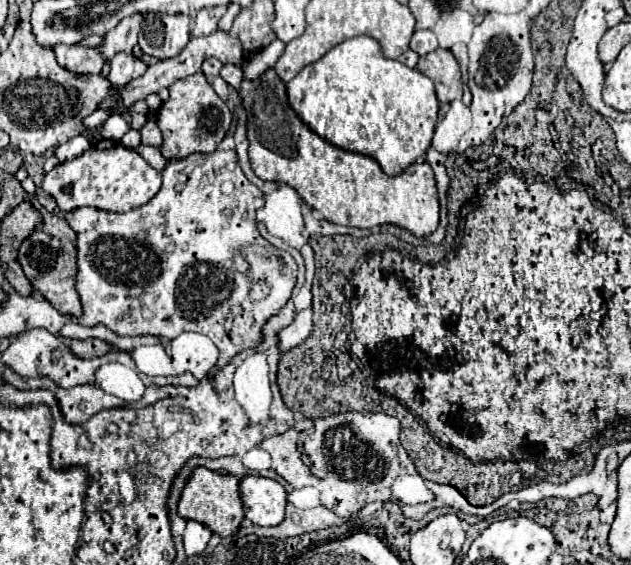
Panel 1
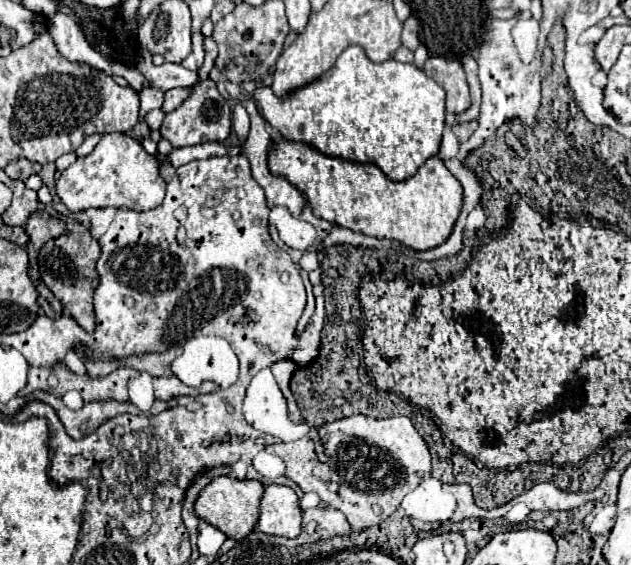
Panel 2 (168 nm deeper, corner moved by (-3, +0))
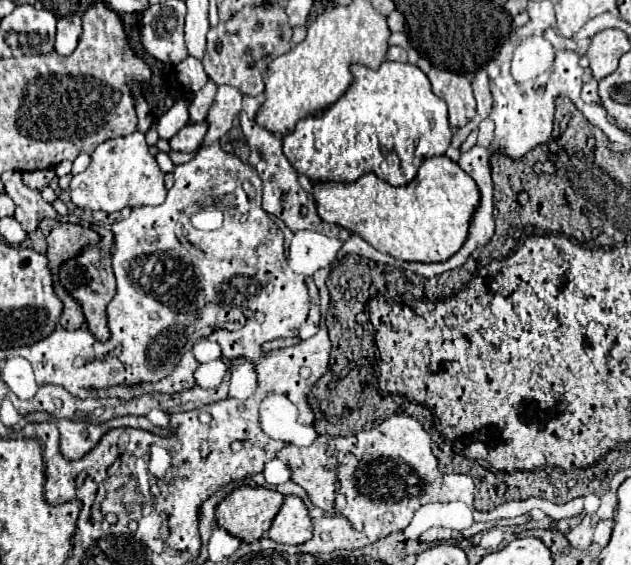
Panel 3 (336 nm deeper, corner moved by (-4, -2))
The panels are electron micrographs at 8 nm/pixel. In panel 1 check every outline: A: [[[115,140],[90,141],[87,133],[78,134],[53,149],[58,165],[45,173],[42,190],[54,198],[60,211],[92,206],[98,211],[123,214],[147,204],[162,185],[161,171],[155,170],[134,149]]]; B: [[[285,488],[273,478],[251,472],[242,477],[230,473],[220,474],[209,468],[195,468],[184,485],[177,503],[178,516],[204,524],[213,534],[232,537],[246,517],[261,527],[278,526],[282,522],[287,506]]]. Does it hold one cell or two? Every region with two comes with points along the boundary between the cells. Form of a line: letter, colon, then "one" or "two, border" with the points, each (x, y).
A: two, border (92, 142), (89, 148), (81, 154), (59, 163)
B: two, border (239, 477), (238, 493), (245, 516)

